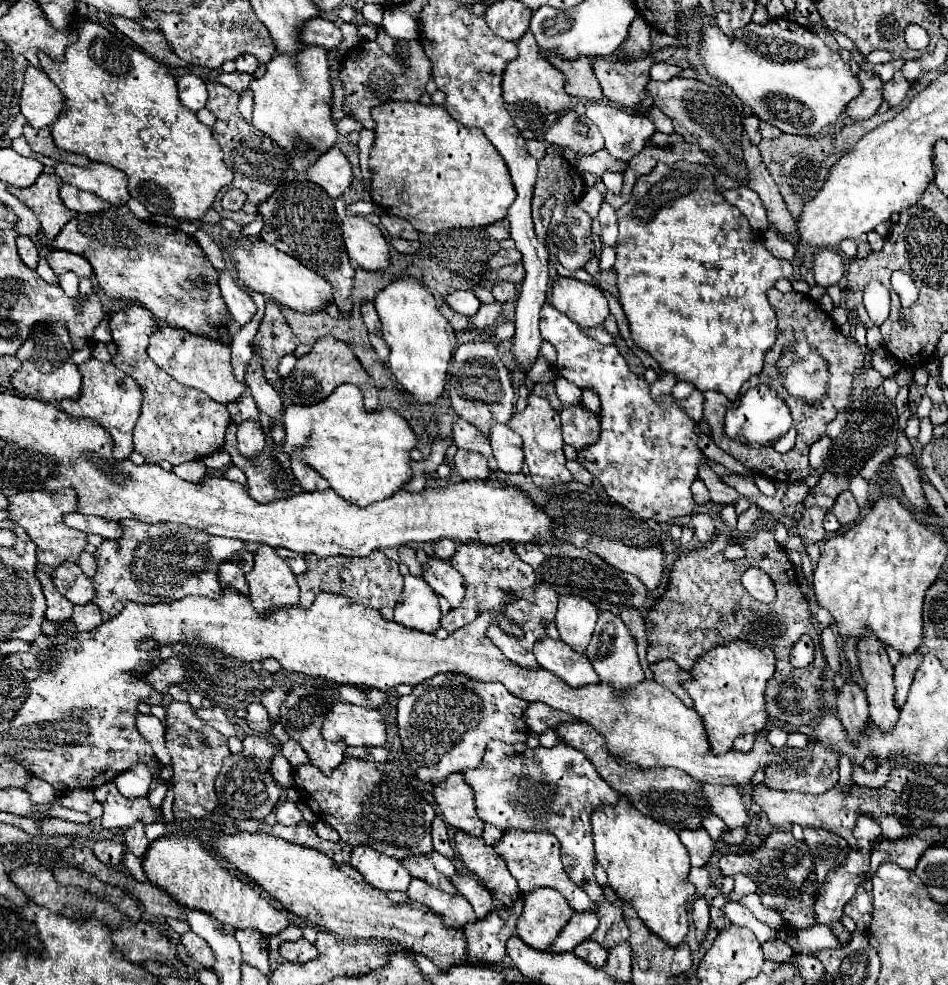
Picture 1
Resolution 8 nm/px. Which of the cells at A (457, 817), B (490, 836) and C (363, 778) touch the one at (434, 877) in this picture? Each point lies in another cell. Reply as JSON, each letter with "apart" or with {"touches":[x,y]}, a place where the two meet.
{"A":"apart","B":"apart","C":{"touches":[416,855]}}

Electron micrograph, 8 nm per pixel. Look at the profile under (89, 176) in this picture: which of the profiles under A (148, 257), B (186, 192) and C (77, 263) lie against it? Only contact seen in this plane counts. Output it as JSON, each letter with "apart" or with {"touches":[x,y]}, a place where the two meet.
{"A":{"touches":[118,206]},"B":{"touches":[117,169]},"C":"apart"}

